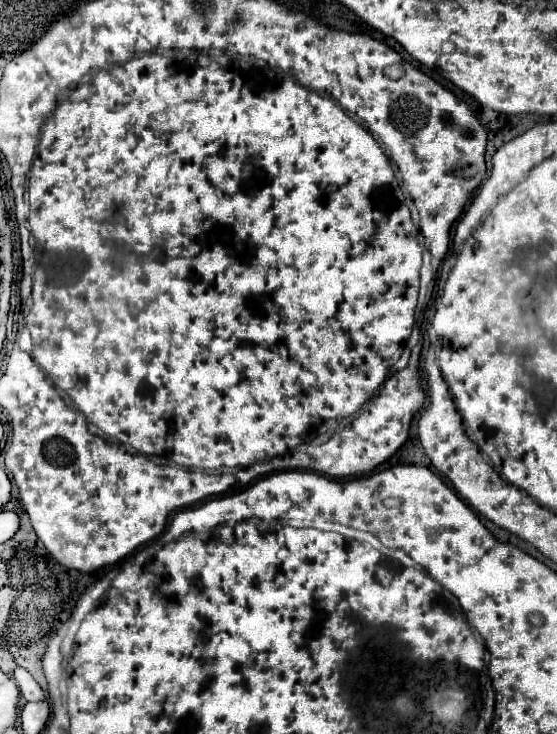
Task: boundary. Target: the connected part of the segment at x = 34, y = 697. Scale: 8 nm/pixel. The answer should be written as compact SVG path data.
M17 666L17 668L15 668L15 672L13 672L13 678L15 678L17 686L19 686L19 692L21 692L23 700L27 700L27 702L45 700L45 692L41 690L41 686L33 680L33 676L31 676L25 668Z

